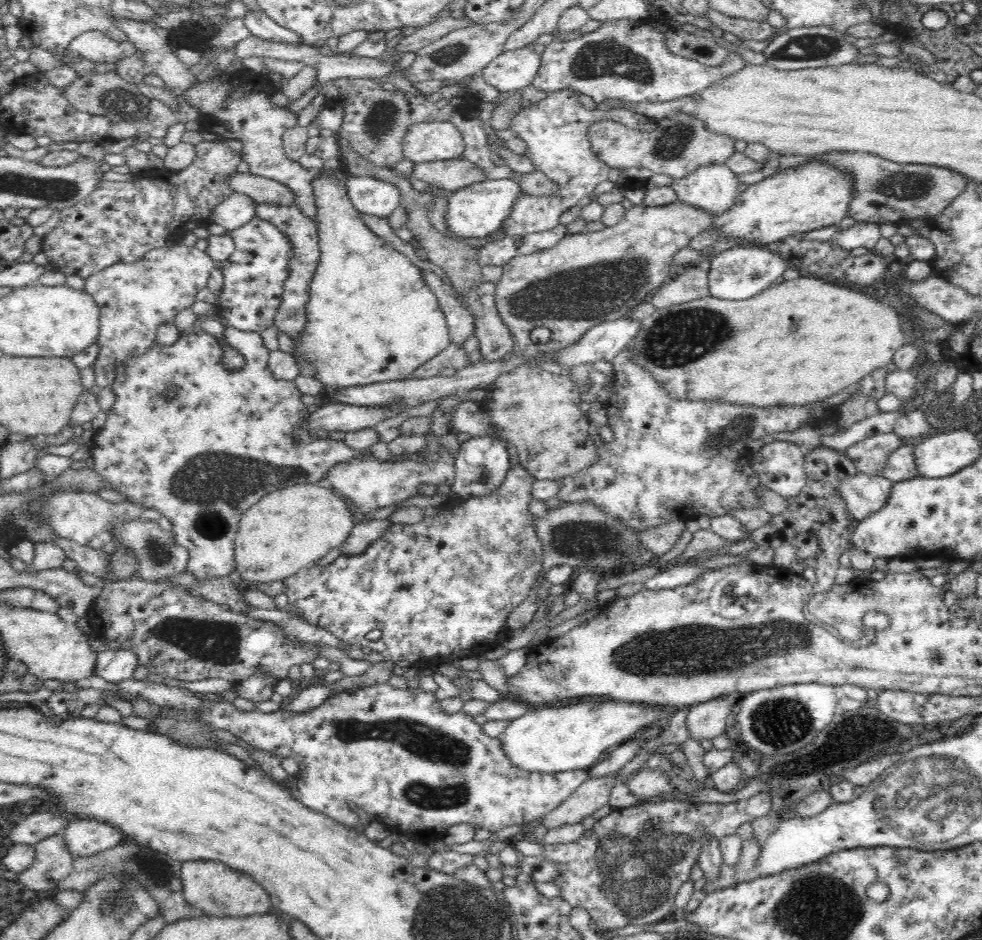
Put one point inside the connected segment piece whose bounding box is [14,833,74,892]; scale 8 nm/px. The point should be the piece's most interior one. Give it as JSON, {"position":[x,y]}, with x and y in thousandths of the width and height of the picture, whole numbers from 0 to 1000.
{"position":[53,917]}

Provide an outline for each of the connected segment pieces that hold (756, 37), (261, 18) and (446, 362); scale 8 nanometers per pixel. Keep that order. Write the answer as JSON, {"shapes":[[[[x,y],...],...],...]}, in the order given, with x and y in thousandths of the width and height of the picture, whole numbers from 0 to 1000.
{"shapes":[[[[728,10],[723,11],[721,16],[718,16],[715,20],[725,22],[735,33],[748,36],[754,41],[768,43],[770,45],[788,40],[792,35],[780,22],[746,19]]],[[[254,11],[247,19],[249,28],[255,35],[268,43],[277,43],[278,45],[289,45],[290,47],[310,48],[308,41],[301,35],[285,29],[277,19],[274,19],[269,12]]],[[[458,365],[450,374],[444,377],[442,381],[422,394],[416,402],[438,402],[446,399],[451,391],[460,390],[464,394],[470,394],[477,388],[479,388],[478,383],[471,369]]]]}

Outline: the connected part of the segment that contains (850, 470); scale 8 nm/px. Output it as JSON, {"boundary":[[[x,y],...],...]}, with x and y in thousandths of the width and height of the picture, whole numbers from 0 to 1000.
{"boundary":[[[839,474],[820,480],[819,499],[822,515],[817,524],[813,529],[802,531],[803,538],[798,546],[786,548],[783,557],[778,557],[772,564],[768,564],[762,572],[772,578],[774,582],[782,581],[788,584],[796,579],[811,582],[810,594],[819,597],[821,602],[826,602],[830,606],[832,618],[827,630],[839,631],[850,622],[851,609],[855,602],[853,594],[868,582],[866,571],[871,557],[868,549],[863,545],[862,534],[851,522],[851,517],[859,509],[870,507],[873,499],[859,481]]]}

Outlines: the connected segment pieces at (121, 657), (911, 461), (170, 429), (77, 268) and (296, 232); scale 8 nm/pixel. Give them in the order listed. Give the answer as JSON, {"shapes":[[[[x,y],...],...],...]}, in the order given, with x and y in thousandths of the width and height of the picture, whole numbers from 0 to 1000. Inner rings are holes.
{"shapes":[[[[111,690],[99,694],[97,718],[114,727],[134,721],[141,710],[141,697],[132,690]]],[[[921,471],[905,486],[899,501],[899,507],[909,514],[938,507],[931,483],[932,473]]],[[[216,331],[208,335],[202,335],[195,350],[183,356],[183,360],[174,367],[164,367],[157,365],[147,377],[128,382],[125,386],[118,388],[116,403],[113,412],[115,413],[118,426],[114,434],[109,437],[109,446],[103,456],[99,457],[95,463],[95,470],[98,472],[94,477],[94,485],[96,488],[95,500],[102,504],[102,507],[114,516],[116,522],[126,527],[132,535],[143,536],[147,541],[157,541],[163,545],[164,549],[169,549],[175,555],[175,566],[180,579],[191,584],[192,596],[189,607],[196,610],[207,618],[216,614],[232,614],[239,606],[238,596],[238,578],[243,564],[246,548],[253,541],[257,540],[261,534],[265,534],[269,528],[275,523],[299,517],[299,515],[329,515],[333,514],[334,502],[342,496],[342,494],[350,494],[356,489],[367,489],[369,485],[379,484],[376,479],[365,481],[358,479],[350,469],[346,467],[335,467],[335,465],[325,467],[316,463],[308,449],[312,449],[312,445],[316,443],[317,435],[310,432],[307,427],[308,418],[303,415],[299,405],[281,404],[273,394],[274,372],[267,365],[265,353],[248,353],[229,344],[229,352],[227,353],[228,362],[236,370],[239,370],[248,379],[249,388],[242,394],[231,394],[224,384],[226,371],[220,363],[220,359],[206,350],[206,343],[212,339],[219,339],[229,344],[229,340],[221,331]],[[175,412],[179,417],[178,422],[171,427],[169,415]]],[[[226,147],[218,150],[207,149],[198,154],[200,168],[185,181],[176,183],[169,179],[151,179],[148,184],[140,184],[134,193],[104,191],[98,202],[79,217],[60,224],[61,234],[43,254],[43,267],[50,274],[50,285],[61,288],[67,294],[81,294],[89,297],[98,289],[106,288],[110,283],[128,280],[137,281],[147,270],[157,264],[165,264],[170,257],[182,256],[183,253],[200,243],[215,239],[214,228],[221,217],[228,215],[236,205],[232,197],[232,187],[240,183],[245,173],[242,161],[234,159]]],[[[262,217],[261,228],[273,236],[279,237],[285,247],[290,249],[295,260],[298,260],[298,271],[295,274],[295,289],[289,299],[288,320],[281,333],[279,344],[283,351],[291,354],[297,362],[304,361],[309,356],[311,348],[311,328],[315,320],[315,302],[323,287],[327,268],[325,267],[325,251],[323,235],[308,227],[301,217],[297,219]]]]}

